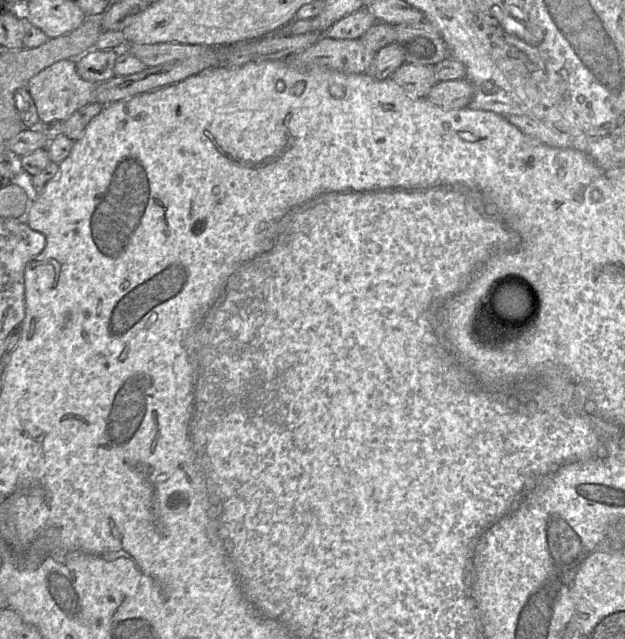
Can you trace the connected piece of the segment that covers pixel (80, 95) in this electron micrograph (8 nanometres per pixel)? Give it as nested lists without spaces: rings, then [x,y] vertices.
[[[64,59],[55,62],[28,81],[26,87],[35,103],[40,122],[65,121],[75,111],[94,102],[94,92],[99,83],[82,79],[77,73],[75,60]]]

